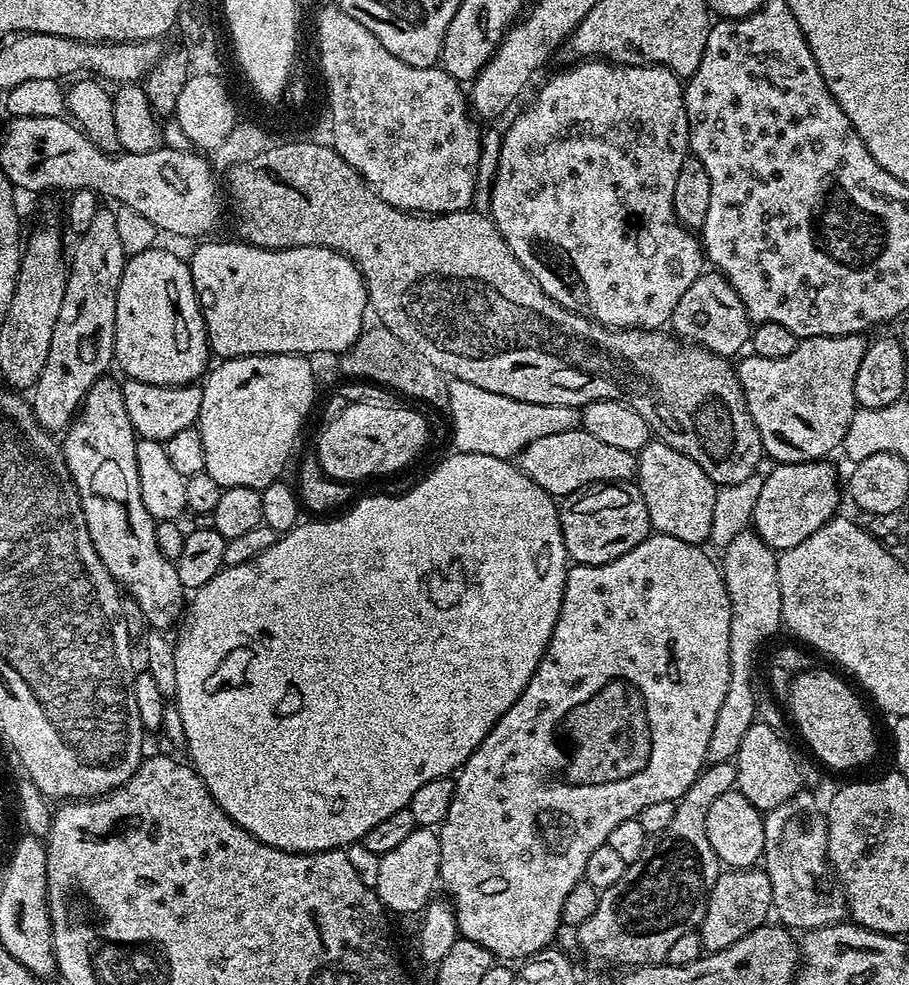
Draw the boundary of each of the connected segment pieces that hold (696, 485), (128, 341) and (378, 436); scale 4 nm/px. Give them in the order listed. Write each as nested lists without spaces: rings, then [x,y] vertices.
[[[653,439],[638,454],[635,479],[640,485],[642,498],[646,498],[652,527],[659,535],[699,545],[709,539],[718,488],[698,462]]]
[[[153,246],[141,253],[131,253],[125,259],[114,314],[114,360],[118,368],[120,364],[121,370],[125,372],[123,375],[129,380],[150,382],[154,386],[195,384],[210,368],[208,331],[200,312],[200,300],[196,296],[189,261],[160,247]]]
[[[348,404],[321,430],[314,455],[328,476],[357,482],[367,476],[402,471],[423,450],[427,440],[428,424],[423,414],[412,408]]]

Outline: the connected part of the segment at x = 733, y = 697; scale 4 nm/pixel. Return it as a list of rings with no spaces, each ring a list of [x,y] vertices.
[[[755,530],[740,532],[722,548],[724,585],[730,598],[730,686],[722,698],[722,710],[714,722],[708,747],[708,764],[732,760],[750,726],[757,723],[757,696],[751,685],[751,674],[757,667],[756,651],[782,628],[782,590],[778,590],[777,549],[772,548]]]

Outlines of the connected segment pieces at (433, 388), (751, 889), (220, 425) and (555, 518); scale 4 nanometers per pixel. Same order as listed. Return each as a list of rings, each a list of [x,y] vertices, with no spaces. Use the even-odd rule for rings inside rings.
[[[379,326],[365,327],[359,338],[346,349],[339,353],[340,372],[344,378],[351,378],[356,382],[367,382],[378,384],[382,388],[387,388],[401,397],[409,396],[412,400],[421,400],[424,404],[429,404],[432,408],[447,409],[450,402],[448,393],[449,377],[439,372],[426,358],[422,358],[402,338],[394,338],[390,330]]]
[[[763,867],[721,871],[714,882],[714,890],[708,896],[708,913],[702,918],[698,929],[704,952],[717,952],[726,950],[726,946],[734,946],[738,938],[746,938],[746,934],[761,928],[772,911],[770,878]]]
[[[239,356],[233,360],[221,359],[220,364],[211,369],[202,380],[202,410],[198,427],[202,434],[202,450],[206,450],[206,466],[204,471],[218,482],[221,488],[233,488],[234,486],[246,486],[247,488],[265,488],[270,486],[275,480],[281,479],[285,475],[284,467],[288,464],[288,459],[292,456],[292,447],[296,444],[296,439],[300,436],[300,431],[304,428],[304,419],[308,416],[308,411],[312,408],[312,403],[316,400],[316,376],[312,373],[313,361],[307,356]]]
[[[453,451],[425,480],[420,480],[405,496],[364,496],[355,501],[347,510],[333,515],[331,518],[312,518],[309,524],[297,523],[295,528],[283,533],[278,540],[264,553],[258,554],[241,565],[230,565],[221,568],[210,582],[191,593],[186,604],[186,611],[179,621],[180,633],[174,636],[174,666],[178,673],[178,686],[174,703],[180,711],[180,728],[184,731],[184,740],[188,743],[188,756],[196,773],[202,778],[206,790],[222,806],[222,810],[242,830],[246,830],[258,842],[266,842],[266,846],[274,846],[287,852],[325,852],[335,848],[344,850],[349,844],[363,841],[366,830],[370,826],[378,826],[382,818],[390,818],[390,814],[398,814],[398,810],[407,808],[414,790],[420,789],[426,782],[434,782],[434,778],[451,777],[478,750],[478,746],[490,734],[492,727],[500,721],[502,714],[518,702],[522,690],[530,682],[534,670],[542,662],[544,652],[548,649],[550,638],[554,634],[554,626],[558,622],[558,614],[562,610],[562,598],[570,561],[568,551],[562,538],[560,525],[560,510],[557,501],[542,486],[538,486],[531,478],[521,472],[512,460],[499,460],[490,454],[470,454],[469,452]]]

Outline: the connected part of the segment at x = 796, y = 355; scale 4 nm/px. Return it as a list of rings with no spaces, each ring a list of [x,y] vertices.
[[[863,335],[815,336],[809,340],[801,339],[796,349],[786,354],[786,358],[762,358],[748,354],[739,361],[741,364],[736,368],[736,377],[740,380],[750,418],[754,418],[754,426],[758,426],[764,455],[769,461],[772,459],[776,464],[797,464],[823,460],[831,457],[831,452],[843,445],[846,430],[850,430],[858,407],[854,378],[858,375],[858,366],[862,366],[862,354],[866,347],[864,339]]]

